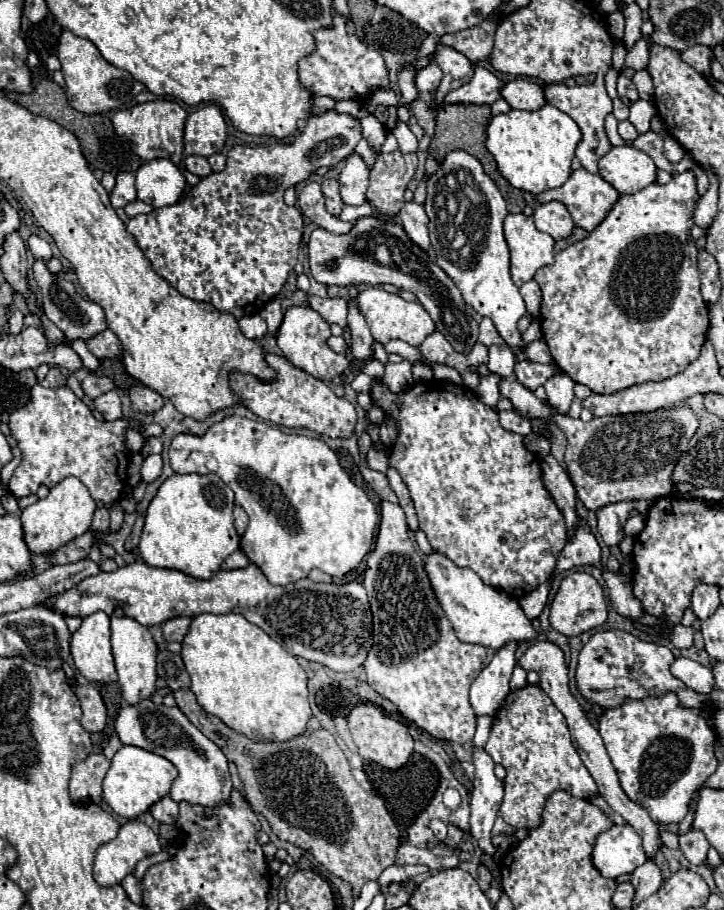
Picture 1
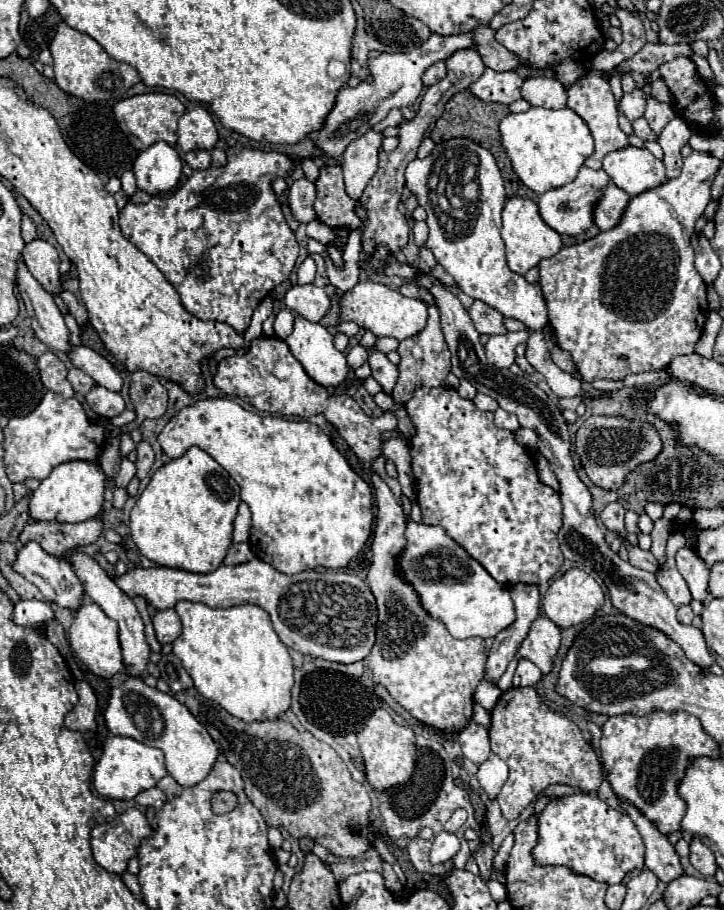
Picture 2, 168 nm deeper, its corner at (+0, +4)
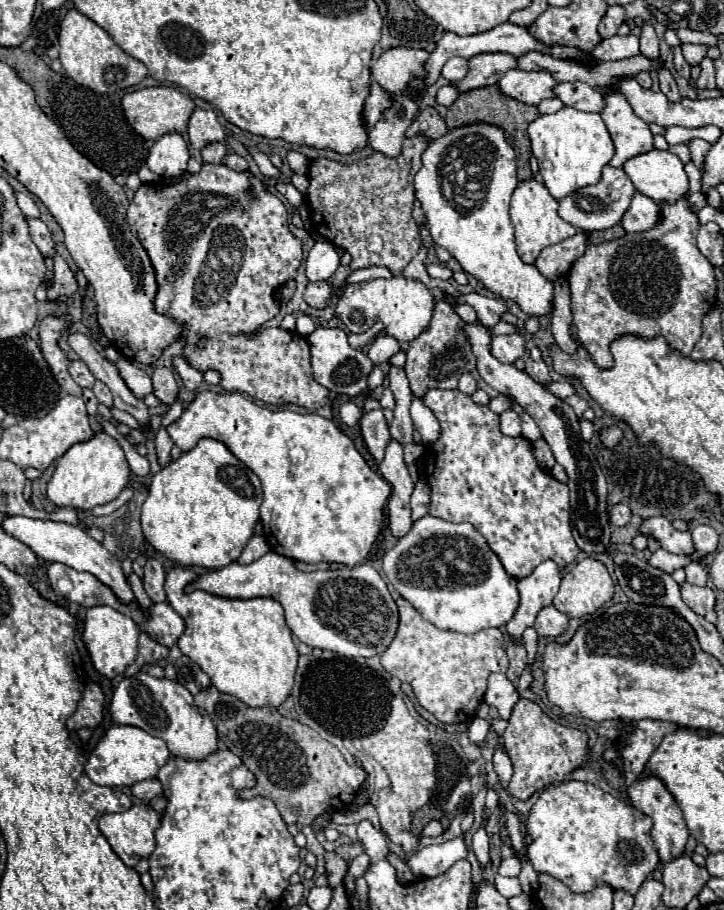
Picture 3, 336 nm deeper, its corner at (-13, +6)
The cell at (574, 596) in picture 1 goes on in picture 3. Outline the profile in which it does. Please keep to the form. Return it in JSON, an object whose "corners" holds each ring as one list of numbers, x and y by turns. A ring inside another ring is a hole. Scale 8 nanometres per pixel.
{"corners":[[583,559,561,579,561,589,553,605,567,617,581,617,597,611,613,597,613,579,597,559]]}

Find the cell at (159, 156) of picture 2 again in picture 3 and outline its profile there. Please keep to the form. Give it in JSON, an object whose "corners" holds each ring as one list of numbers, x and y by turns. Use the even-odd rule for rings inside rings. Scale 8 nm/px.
{"corners":[[165,133,149,149,147,167,161,177,179,177,189,161,187,143,179,133]]}

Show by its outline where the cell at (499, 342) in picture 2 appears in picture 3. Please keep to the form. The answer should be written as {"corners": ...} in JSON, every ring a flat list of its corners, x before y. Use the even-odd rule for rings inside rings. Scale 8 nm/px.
{"corners":[[519,333,491,337,491,355,497,357,501,363,513,363,515,359,523,357,523,353,525,353,525,339]]}

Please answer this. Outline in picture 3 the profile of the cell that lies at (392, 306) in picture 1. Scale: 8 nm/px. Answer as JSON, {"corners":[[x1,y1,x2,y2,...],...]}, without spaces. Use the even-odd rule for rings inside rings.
{"corners":[[391,277,345,287,337,301,335,315,351,333,365,333,375,321,383,321,385,333,397,339,399,343,407,345,411,343,411,339,419,335,419,331,423,331,423,327,427,327,427,323,431,321,433,307,435,307,433,293,421,281]]}

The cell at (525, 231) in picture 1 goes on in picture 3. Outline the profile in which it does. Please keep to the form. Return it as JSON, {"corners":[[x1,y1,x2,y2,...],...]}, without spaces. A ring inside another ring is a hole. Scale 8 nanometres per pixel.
{"corners":[[525,179,517,185,517,189,513,191,511,197,511,223,515,227,515,239,517,239,517,253,523,259,523,263,535,263,535,259,539,257,539,253,549,247,555,245,571,235,575,235,575,227,567,221,563,221,557,213,559,201,555,197,551,197,551,193,547,191,547,187,533,179]]}

